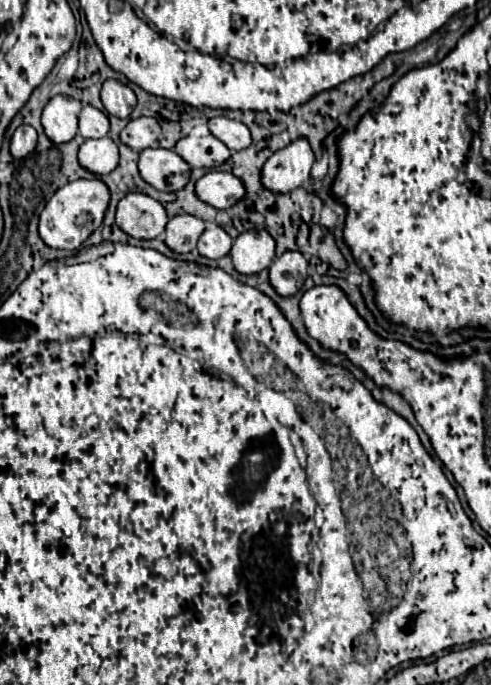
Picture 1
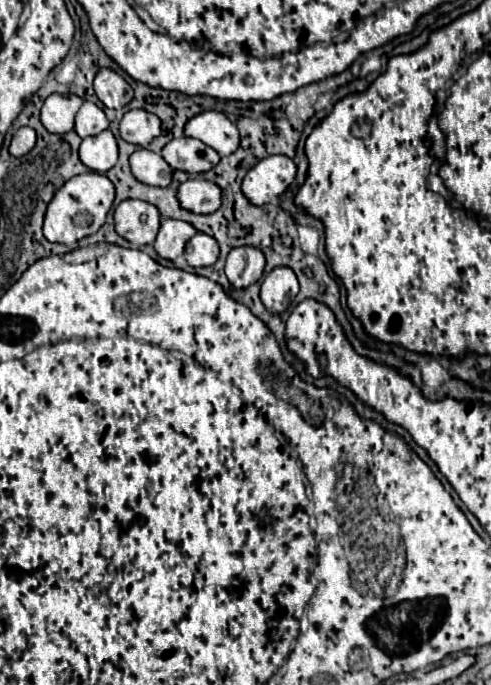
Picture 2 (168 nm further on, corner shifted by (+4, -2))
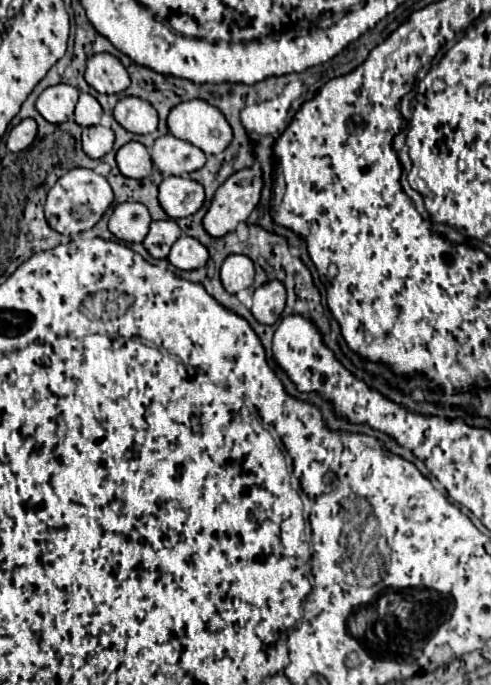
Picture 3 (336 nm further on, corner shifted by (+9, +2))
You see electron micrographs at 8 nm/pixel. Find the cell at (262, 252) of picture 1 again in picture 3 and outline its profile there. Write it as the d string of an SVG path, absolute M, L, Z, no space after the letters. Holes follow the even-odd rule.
M228 255L220 269L222 285L228 293L236 295L242 289L248 289L254 281L254 263L246 255Z

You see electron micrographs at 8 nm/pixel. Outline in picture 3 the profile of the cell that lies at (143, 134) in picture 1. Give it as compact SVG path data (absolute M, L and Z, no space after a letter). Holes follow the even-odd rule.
M122 97L114 107L116 121L136 135L152 133L158 127L156 109L140 97Z

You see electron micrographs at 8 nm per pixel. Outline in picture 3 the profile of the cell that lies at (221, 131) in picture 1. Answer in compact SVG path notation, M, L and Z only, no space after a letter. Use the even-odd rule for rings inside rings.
M190 99L172 107L168 115L168 129L174 137L192 143L208 155L216 155L232 141L232 129L220 109L204 103L204 99Z

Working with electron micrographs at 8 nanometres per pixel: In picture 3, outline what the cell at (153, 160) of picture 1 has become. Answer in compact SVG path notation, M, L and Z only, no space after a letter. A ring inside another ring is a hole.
M130 141L118 149L116 165L118 165L120 173L130 179L144 179L152 171L150 153L138 141Z

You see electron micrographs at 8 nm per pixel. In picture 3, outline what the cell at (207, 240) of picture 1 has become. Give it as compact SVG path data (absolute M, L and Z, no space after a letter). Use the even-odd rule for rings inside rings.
M182 235L170 249L170 255L168 255L168 261L176 267L176 269L182 269L182 271L192 271L192 269L200 269L206 265L208 261L208 251L206 247L196 241L194 237L188 237L188 235Z

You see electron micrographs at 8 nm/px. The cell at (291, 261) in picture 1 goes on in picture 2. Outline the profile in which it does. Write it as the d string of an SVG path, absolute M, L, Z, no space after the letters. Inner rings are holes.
M275 267L261 285L261 301L271 313L287 311L299 293L299 283L291 267Z

